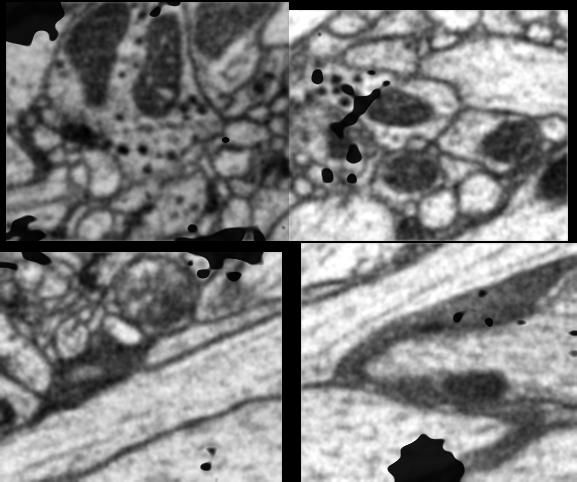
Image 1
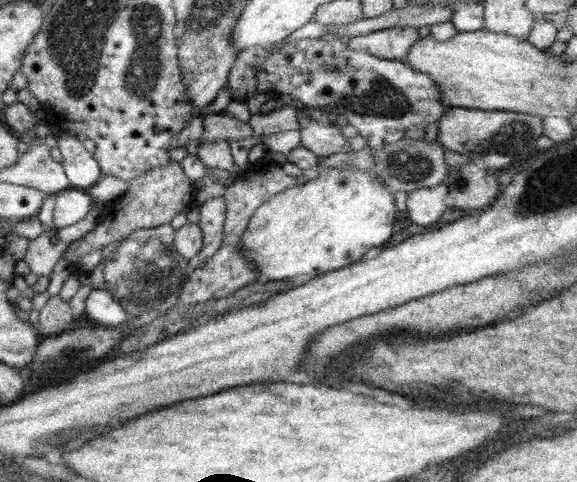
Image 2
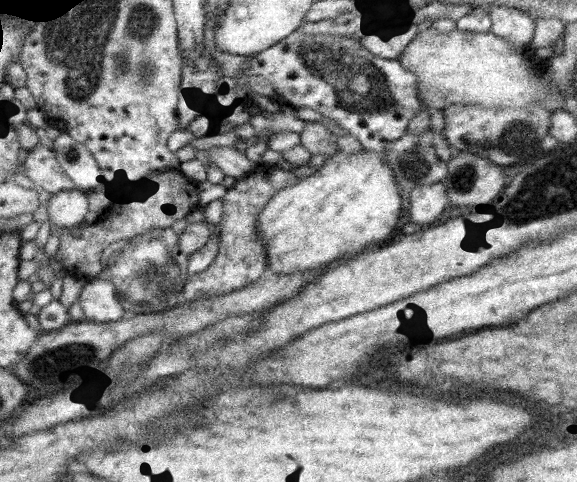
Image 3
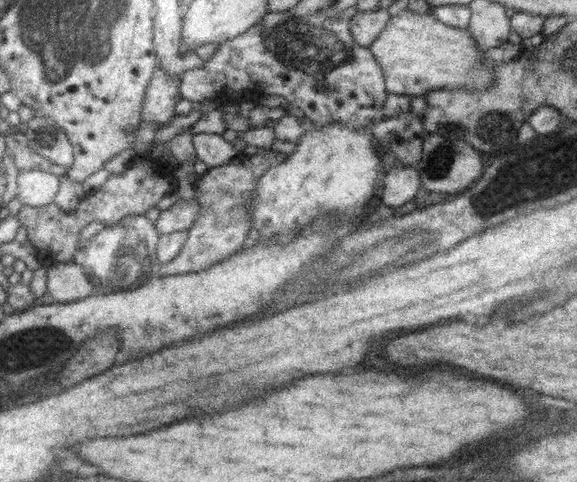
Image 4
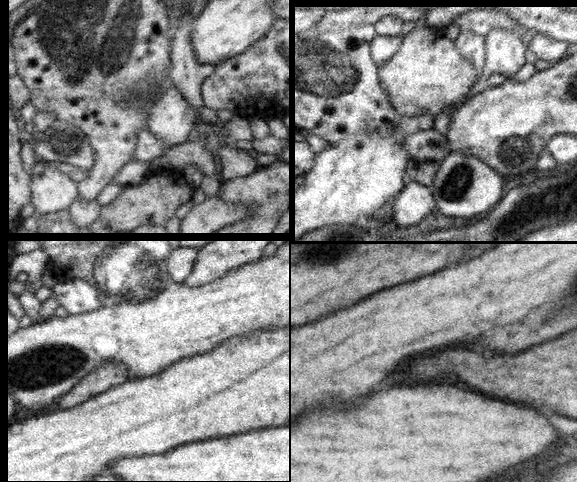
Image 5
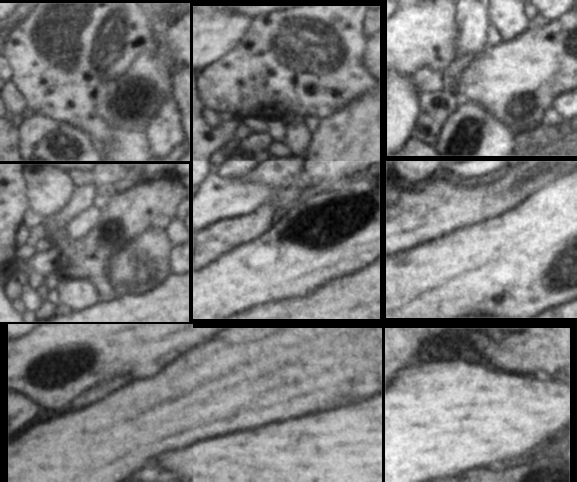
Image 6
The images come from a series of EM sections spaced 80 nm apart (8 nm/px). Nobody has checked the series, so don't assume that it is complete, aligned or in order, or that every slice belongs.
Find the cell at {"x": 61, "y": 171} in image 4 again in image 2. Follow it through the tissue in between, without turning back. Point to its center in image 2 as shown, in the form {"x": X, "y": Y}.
{"x": 37, "y": 169}

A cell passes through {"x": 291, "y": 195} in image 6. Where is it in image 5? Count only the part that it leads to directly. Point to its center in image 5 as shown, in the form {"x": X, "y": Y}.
{"x": 205, "y": 219}

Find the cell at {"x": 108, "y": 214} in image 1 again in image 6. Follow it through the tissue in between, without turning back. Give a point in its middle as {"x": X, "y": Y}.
{"x": 50, "y": 189}

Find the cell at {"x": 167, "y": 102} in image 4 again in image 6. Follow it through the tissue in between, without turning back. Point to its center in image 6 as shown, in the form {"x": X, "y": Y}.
{"x": 165, "y": 130}

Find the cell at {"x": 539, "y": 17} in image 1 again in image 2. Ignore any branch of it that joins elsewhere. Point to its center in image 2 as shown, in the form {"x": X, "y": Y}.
{"x": 558, "y": 0}

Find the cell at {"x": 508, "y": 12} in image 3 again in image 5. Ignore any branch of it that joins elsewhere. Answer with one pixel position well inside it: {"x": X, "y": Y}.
{"x": 504, "y": 50}

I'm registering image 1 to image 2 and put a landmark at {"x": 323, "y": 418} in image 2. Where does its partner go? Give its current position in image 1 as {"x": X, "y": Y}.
{"x": 363, "y": 420}

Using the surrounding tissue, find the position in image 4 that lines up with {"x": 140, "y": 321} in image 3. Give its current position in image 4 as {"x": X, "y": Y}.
{"x": 111, "y": 305}

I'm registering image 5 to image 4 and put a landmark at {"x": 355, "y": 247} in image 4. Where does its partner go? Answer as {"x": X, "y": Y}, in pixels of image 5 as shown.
{"x": 365, "y": 268}

